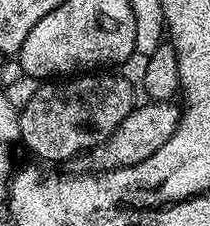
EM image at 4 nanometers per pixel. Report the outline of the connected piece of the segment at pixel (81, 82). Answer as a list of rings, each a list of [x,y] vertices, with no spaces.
[[[91,71],[85,75],[74,75],[69,79],[54,79],[39,84],[31,101],[20,109],[18,133],[22,141],[42,161],[70,161],[73,157],[89,154],[90,150],[102,145],[110,138],[112,131],[124,123],[124,119],[134,110],[136,98],[134,89],[126,77],[117,77],[114,71]]]

